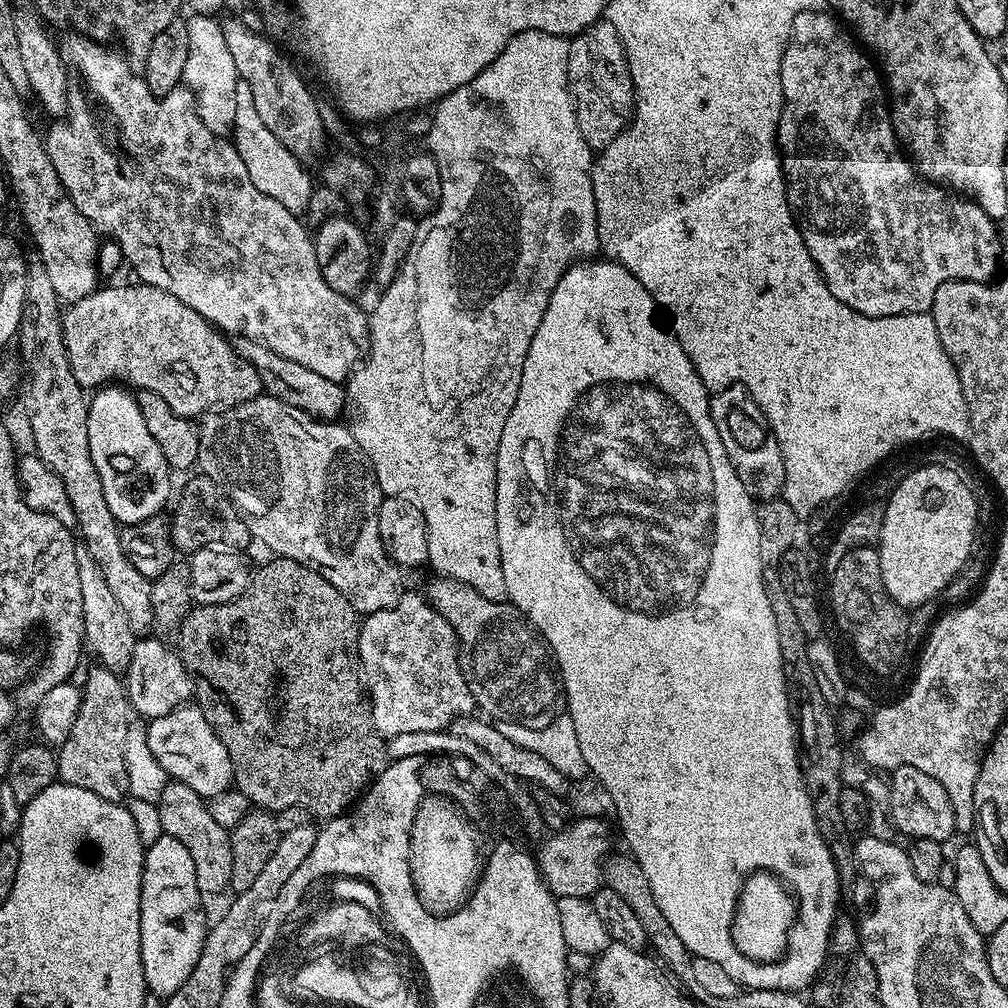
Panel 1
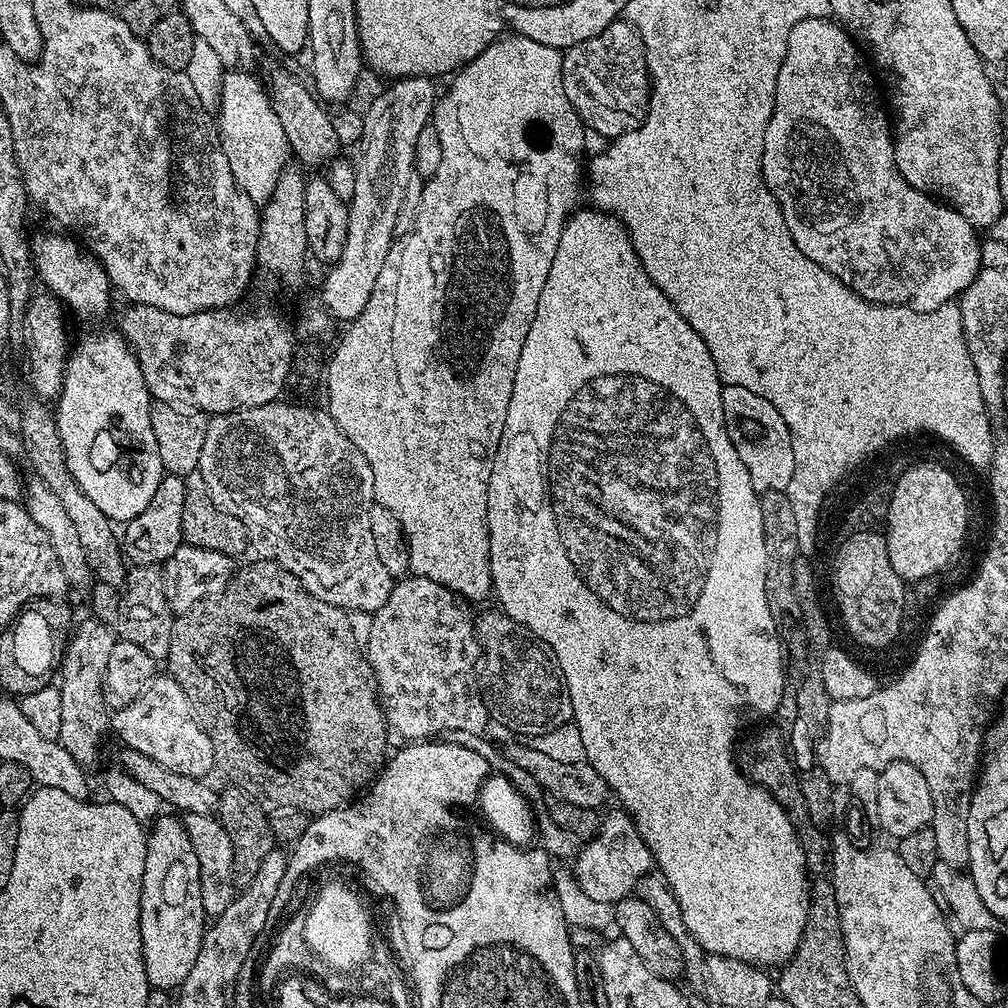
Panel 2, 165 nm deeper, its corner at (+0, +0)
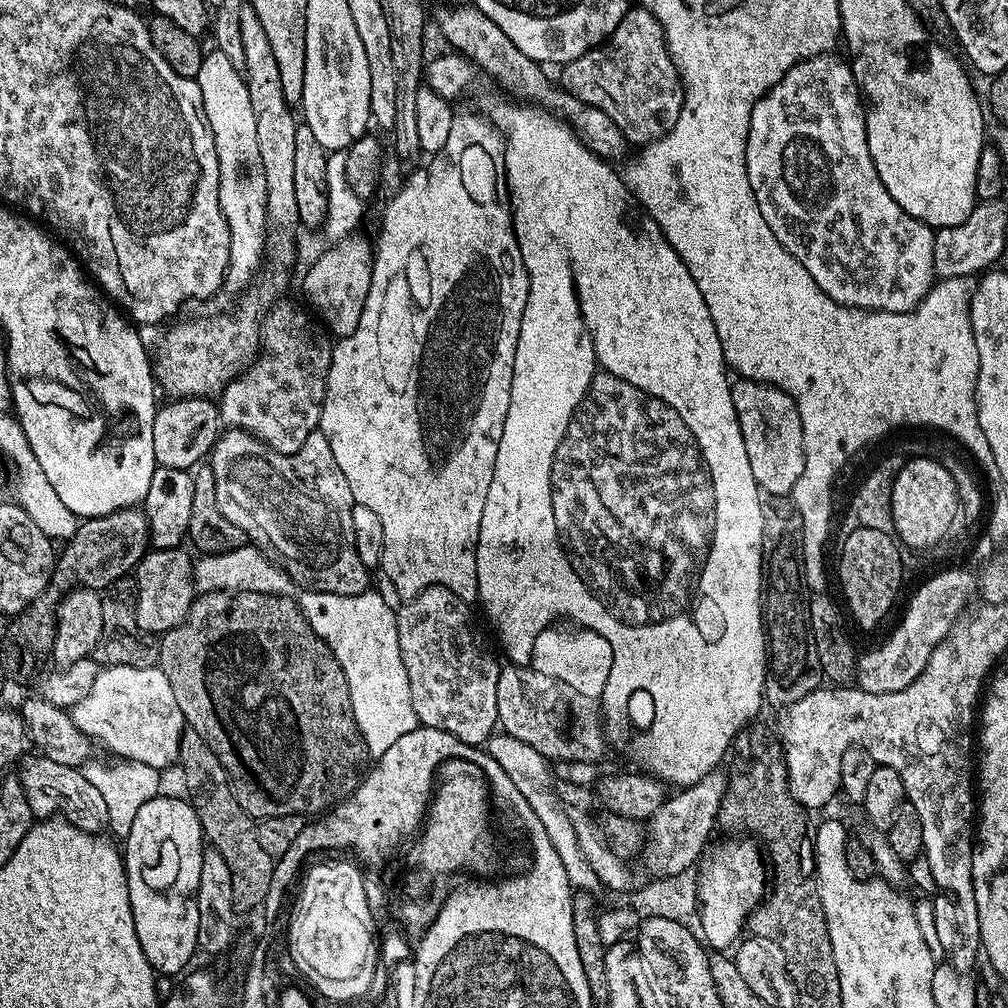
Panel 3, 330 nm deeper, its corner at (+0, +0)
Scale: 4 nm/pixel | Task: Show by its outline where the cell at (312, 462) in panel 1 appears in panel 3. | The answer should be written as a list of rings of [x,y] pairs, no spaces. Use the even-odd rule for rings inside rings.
[[[228,428],[221,431],[216,439],[210,453],[210,463],[214,474],[214,494],[218,510],[222,510],[222,518],[230,518],[230,522],[234,522],[234,526],[238,526],[238,530],[242,530],[255,547],[275,558],[301,589],[347,596],[369,591],[370,569],[358,558],[358,550],[354,546],[354,501],[350,486],[346,482],[346,474],[338,470],[334,454],[330,454],[330,446],[323,432],[311,432],[299,450],[287,456],[278,454],[240,428]]]

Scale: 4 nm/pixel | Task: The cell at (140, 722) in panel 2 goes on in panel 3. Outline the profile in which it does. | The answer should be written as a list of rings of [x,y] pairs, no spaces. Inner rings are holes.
[[[104,666],[97,671],[94,684],[70,709],[74,726],[89,739],[109,748],[113,757],[137,760],[161,770],[175,765],[180,758],[180,739],[186,731],[184,715],[174,702],[174,690],[159,666]]]

